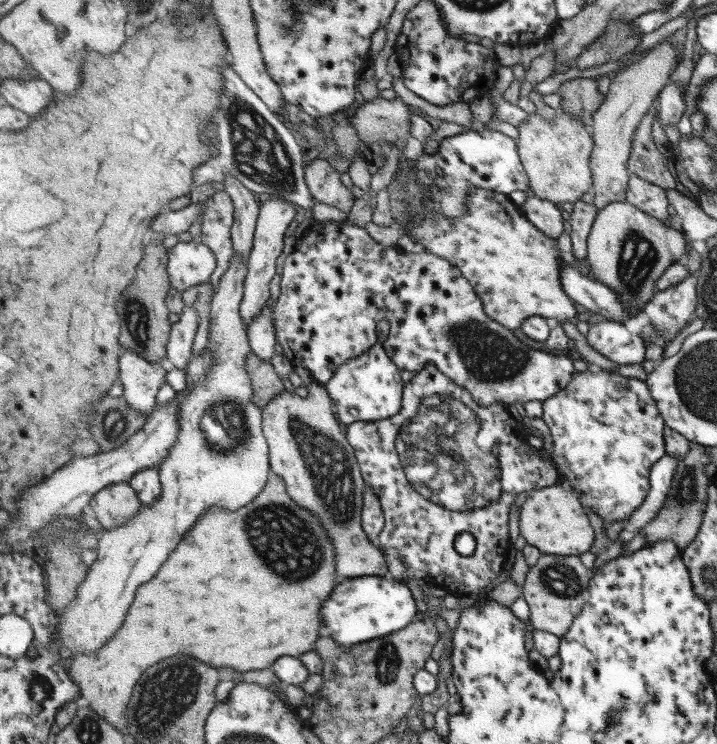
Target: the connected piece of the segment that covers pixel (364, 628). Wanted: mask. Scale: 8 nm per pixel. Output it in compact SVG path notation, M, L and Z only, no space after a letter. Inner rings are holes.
M389 576L350 577L347 582L339 584L339 590L335 590L327 602L323 602L323 626L326 628L322 634L335 638L339 646L349 650L353 646L406 629L419 614L415 598L405 582Z

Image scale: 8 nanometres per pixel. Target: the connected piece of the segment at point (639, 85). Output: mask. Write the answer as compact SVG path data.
M663 40L651 49L638 62L622 67L612 78L607 99L599 107L593 119L594 156L591 157L591 170L594 171L593 203L599 208L605 208L612 202L627 200L630 188L630 172L627 160L631 156L633 137L642 120L658 107L661 92L669 84L669 76L681 62L679 48L675 48L669 40Z

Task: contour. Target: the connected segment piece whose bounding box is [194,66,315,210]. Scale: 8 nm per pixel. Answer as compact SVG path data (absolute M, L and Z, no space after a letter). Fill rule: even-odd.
M233 66L223 70L225 86L221 95L221 106L215 114L215 122L219 126L218 134L221 142L219 157L195 168L195 185L206 182L221 182L233 174L241 180L249 190L259 194L275 194L277 198L293 202L305 210L315 208L315 197L306 181L305 165L309 159L303 159L303 150L297 144L291 129L281 122L271 109L264 107L263 100L235 72Z

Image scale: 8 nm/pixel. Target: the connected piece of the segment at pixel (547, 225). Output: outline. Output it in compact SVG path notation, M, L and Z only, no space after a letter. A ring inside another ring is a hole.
M537 195L525 200L521 206L521 213L552 239L559 238L565 230L561 209L559 210L554 202L541 199Z

